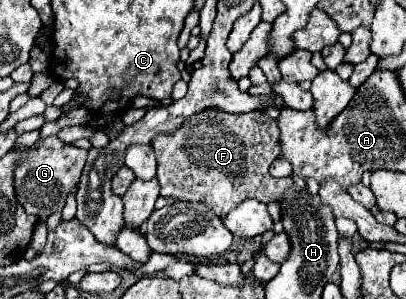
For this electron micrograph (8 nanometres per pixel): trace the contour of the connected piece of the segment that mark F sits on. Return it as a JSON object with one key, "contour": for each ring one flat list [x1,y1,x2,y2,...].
{"contour":[[207,108,187,118,177,132,157,134,151,146,155,150,159,164,157,180,161,184,161,196,173,196,189,202,203,202,217,216,225,216,225,212,241,204,241,200,245,198,257,198,259,202,277,202,279,196,283,196,285,188,289,188,289,184,293,182,291,178,275,180,269,174,271,162,277,160,281,154,281,144,279,144,279,126,265,112,229,114,217,108]]}

